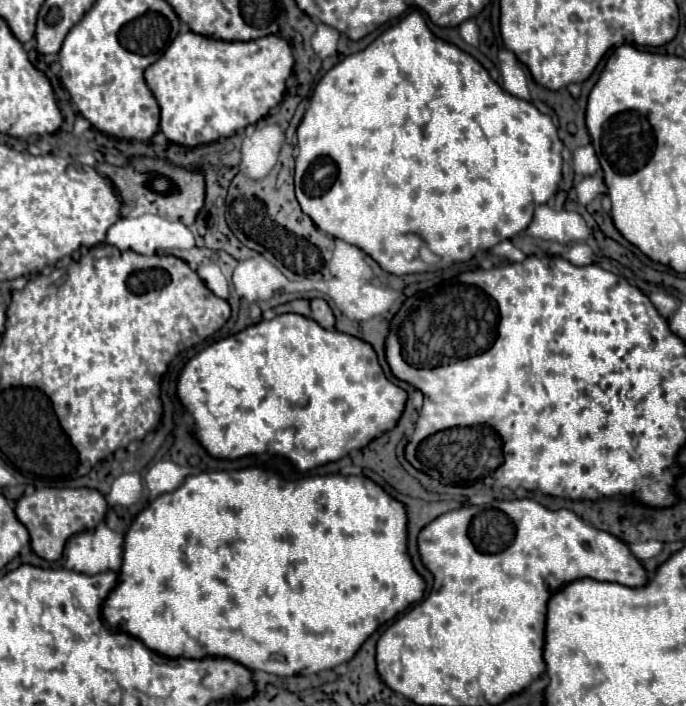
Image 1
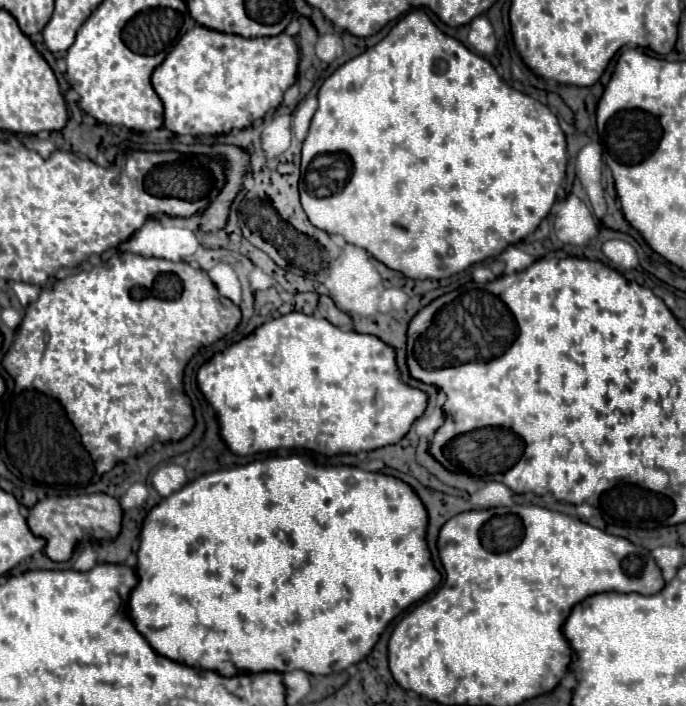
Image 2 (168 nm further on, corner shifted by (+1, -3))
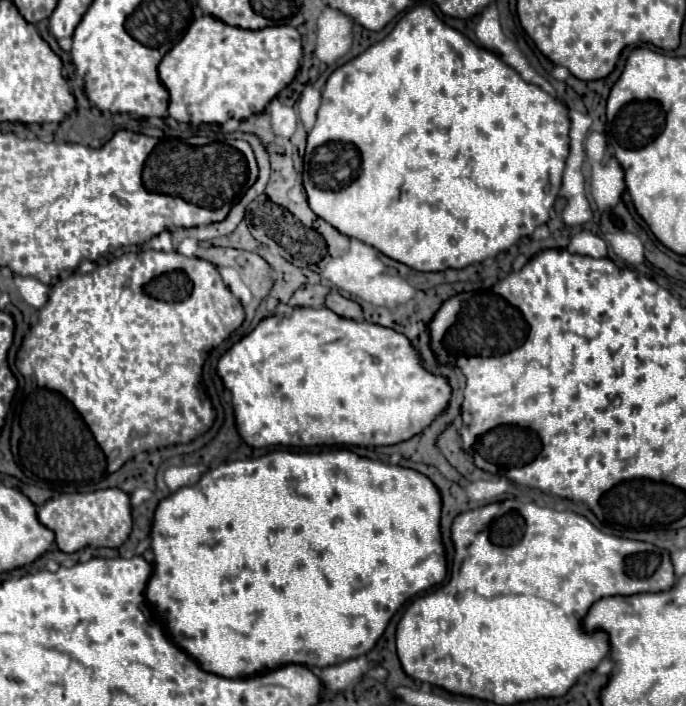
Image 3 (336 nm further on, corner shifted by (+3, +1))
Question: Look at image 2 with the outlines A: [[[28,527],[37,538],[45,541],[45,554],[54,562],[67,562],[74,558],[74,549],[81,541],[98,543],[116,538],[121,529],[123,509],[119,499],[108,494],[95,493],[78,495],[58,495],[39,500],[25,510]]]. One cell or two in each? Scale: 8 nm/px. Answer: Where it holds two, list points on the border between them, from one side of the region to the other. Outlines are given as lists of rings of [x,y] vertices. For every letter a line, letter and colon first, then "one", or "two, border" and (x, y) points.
A: one

